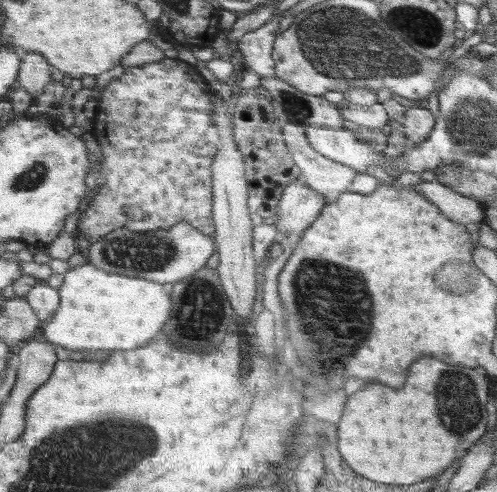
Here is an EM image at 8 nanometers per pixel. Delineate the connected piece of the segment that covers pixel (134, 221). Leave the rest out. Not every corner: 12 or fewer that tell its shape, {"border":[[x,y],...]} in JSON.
{"border":[[195,68],[105,86],[107,182],[77,237],[180,222],[215,233],[220,135]]}

